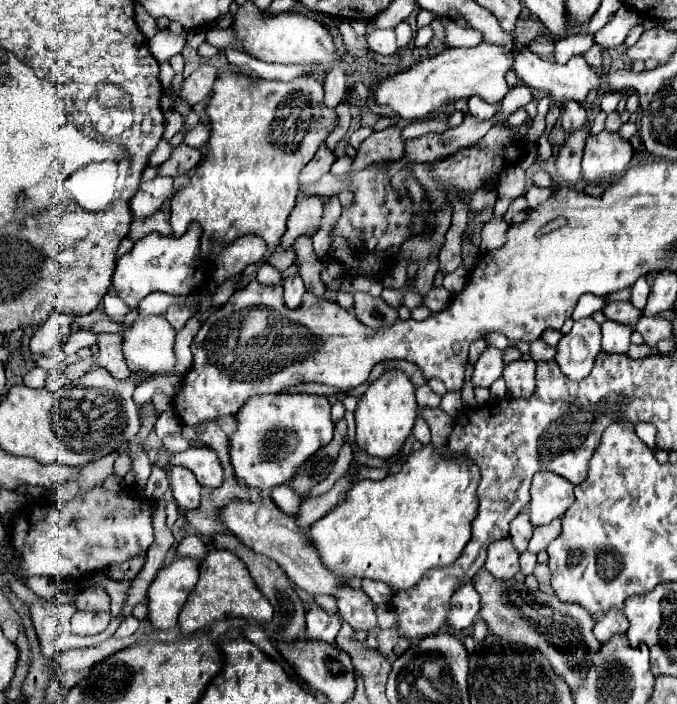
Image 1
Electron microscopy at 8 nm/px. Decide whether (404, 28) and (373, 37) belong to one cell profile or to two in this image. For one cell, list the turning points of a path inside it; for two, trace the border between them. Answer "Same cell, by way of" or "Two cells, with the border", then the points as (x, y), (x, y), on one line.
Two cells, with the border (394, 29), (397, 36), (397, 45), (399, 46), (400, 50)

